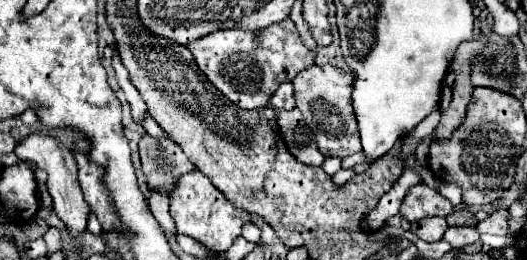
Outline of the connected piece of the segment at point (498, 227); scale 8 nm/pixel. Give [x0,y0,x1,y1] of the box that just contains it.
[475,209,509,235]

